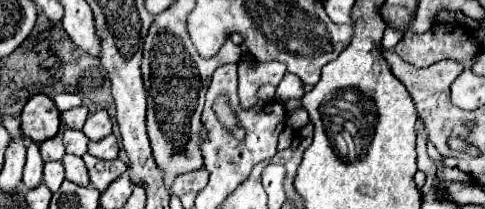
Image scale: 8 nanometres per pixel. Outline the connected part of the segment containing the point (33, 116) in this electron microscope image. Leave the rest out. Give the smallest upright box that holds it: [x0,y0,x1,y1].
[22,95,60,143]

